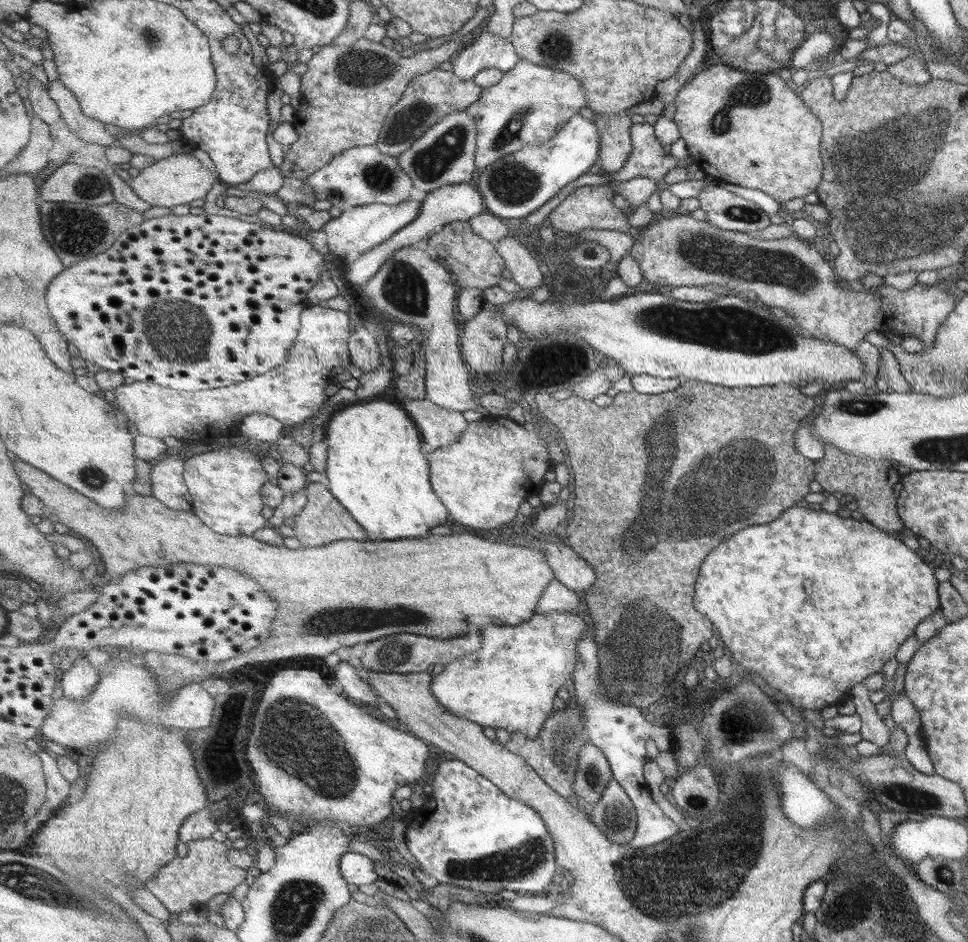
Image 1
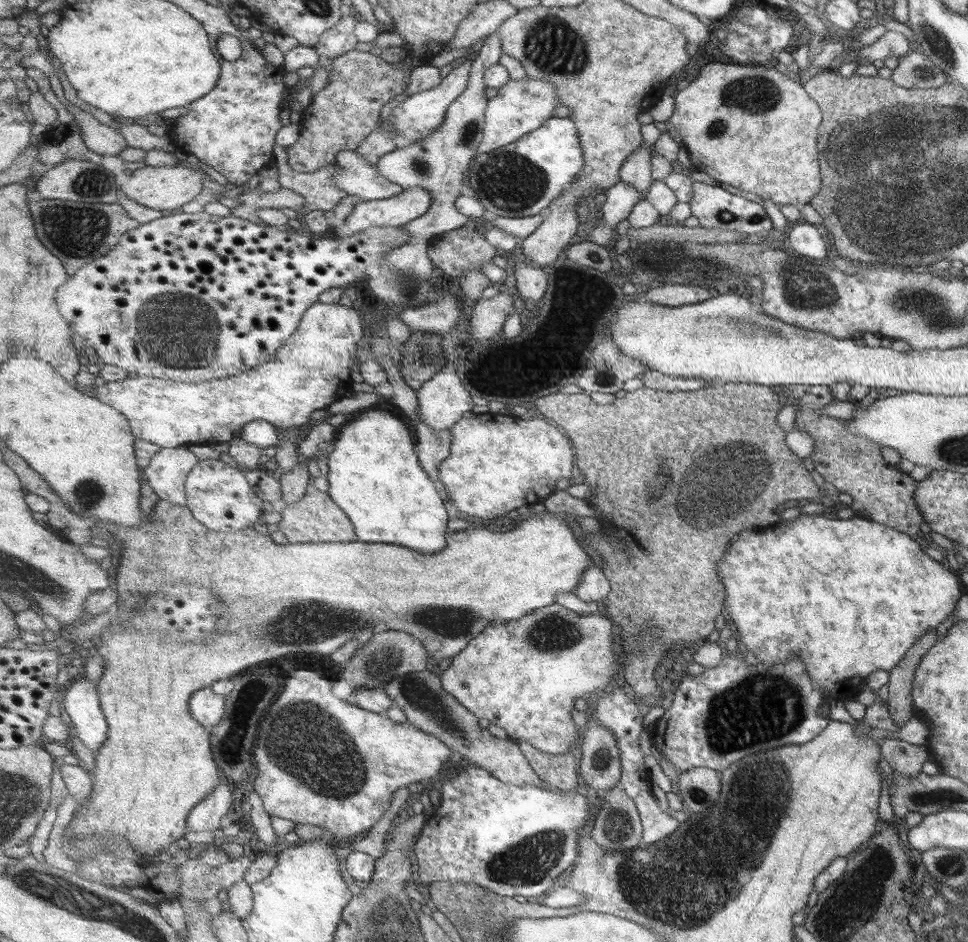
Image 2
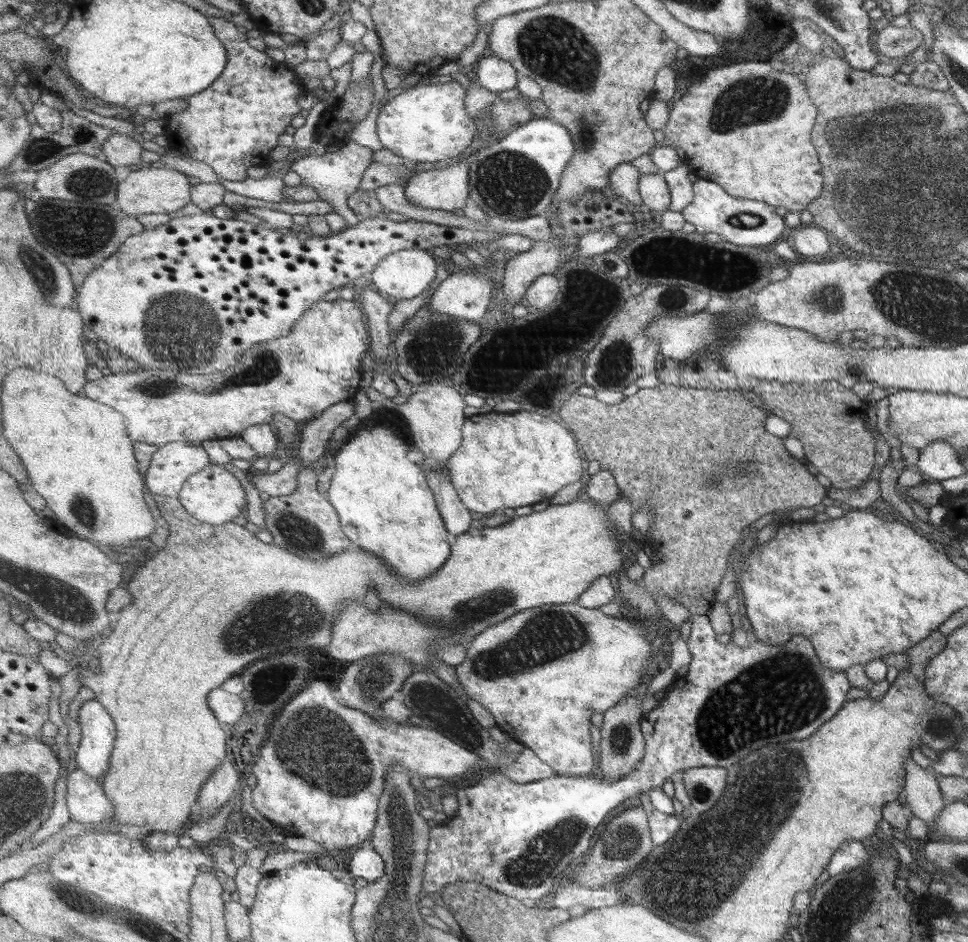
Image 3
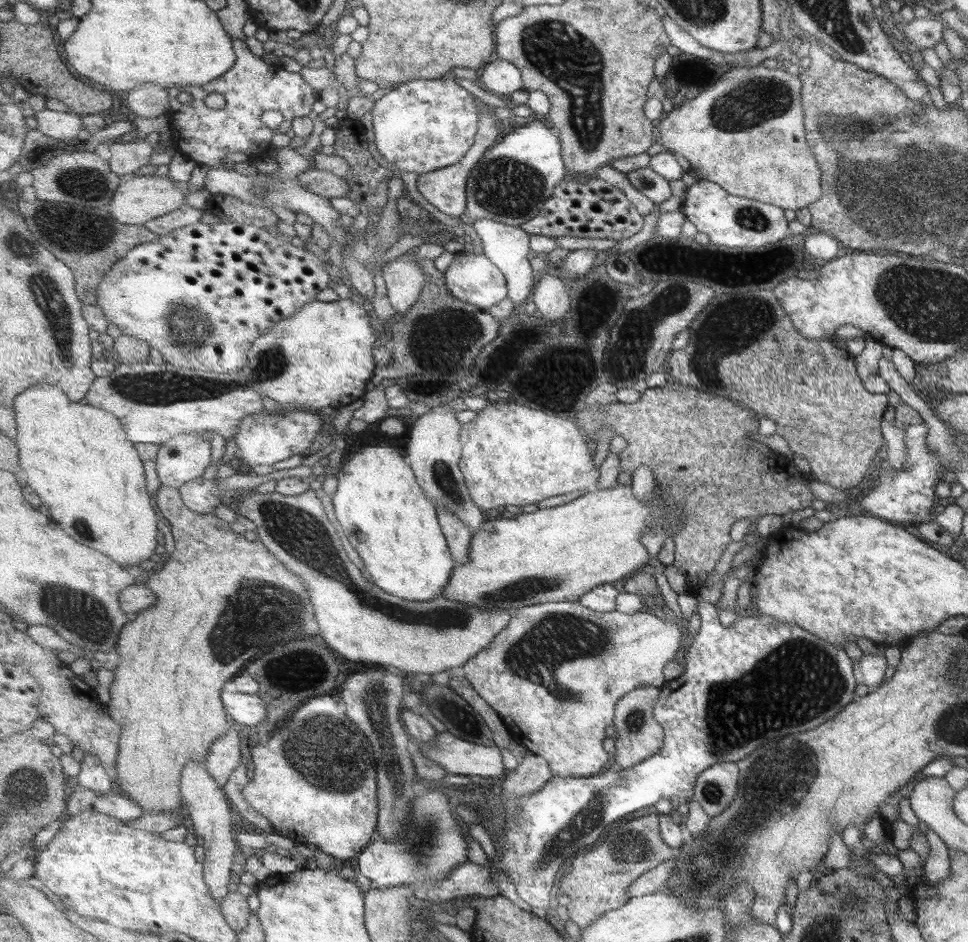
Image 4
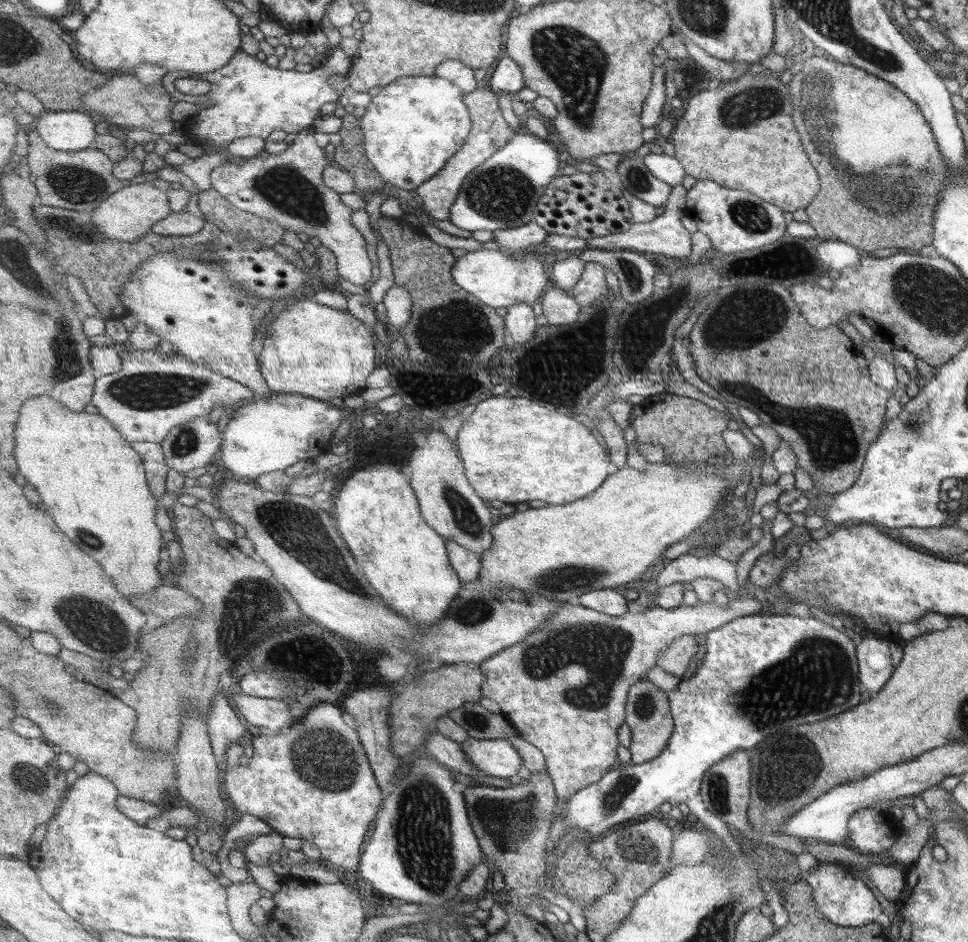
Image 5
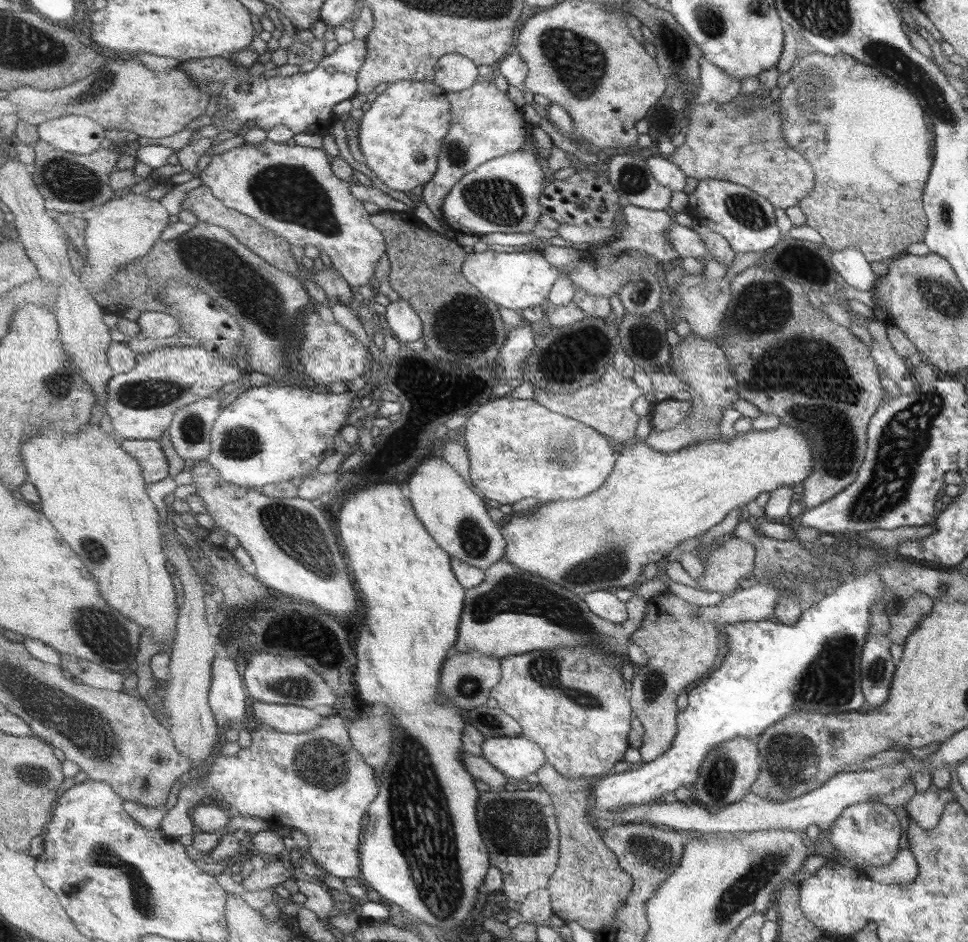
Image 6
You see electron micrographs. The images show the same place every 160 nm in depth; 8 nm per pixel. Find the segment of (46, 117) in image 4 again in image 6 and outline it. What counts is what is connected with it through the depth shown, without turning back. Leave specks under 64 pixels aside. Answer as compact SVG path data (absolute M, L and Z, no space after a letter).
M70 114L69 116L52 118L51 120L43 121L43 124L38 126L38 131L40 139L47 142L47 144L54 146L56 149L83 156L93 154L93 151L108 145L105 139L104 126L101 126L88 116Z

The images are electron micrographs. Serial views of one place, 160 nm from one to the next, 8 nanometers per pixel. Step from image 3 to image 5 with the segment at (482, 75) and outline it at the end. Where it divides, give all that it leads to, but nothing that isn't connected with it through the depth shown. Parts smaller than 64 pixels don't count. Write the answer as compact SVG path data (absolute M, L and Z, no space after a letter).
M504 54L490 78L495 93L515 95L526 86L523 69L509 55Z

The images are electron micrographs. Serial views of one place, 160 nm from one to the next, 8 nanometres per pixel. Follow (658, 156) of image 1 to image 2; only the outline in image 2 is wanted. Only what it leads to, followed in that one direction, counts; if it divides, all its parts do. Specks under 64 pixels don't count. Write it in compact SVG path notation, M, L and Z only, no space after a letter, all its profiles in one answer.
M654 121L644 124L642 126L644 143L626 160L620 172L622 181L636 186L636 189L644 196L656 181L653 178L652 160L656 150L656 142L662 134L663 132L655 126Z

